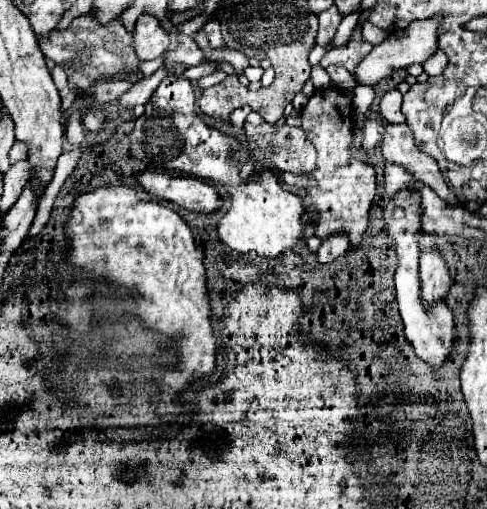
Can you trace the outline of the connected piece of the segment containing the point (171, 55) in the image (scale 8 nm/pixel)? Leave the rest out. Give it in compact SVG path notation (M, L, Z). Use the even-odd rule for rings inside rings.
M182 32L170 34L170 48L164 52L164 68L174 68L176 64L182 64L184 68L196 66L204 60L200 48L190 36Z

